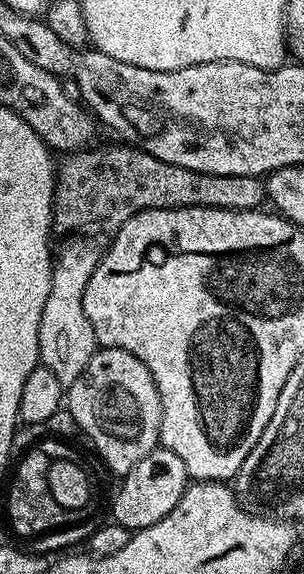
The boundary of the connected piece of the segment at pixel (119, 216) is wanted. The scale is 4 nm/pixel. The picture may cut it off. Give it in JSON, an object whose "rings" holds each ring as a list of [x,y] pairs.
{"rings":[[[89,145],[83,151],[74,151],[63,156],[56,168],[56,197],[54,211],[68,223],[81,223],[88,227],[91,223],[112,223],[119,225],[130,221],[139,211],[159,207],[209,207],[210,209],[230,209],[231,211],[255,211],[266,203],[264,179],[259,175],[223,175],[222,173],[202,173],[194,169],[182,169],[182,165],[170,165],[158,161],[150,153],[139,147],[96,147]]]}

